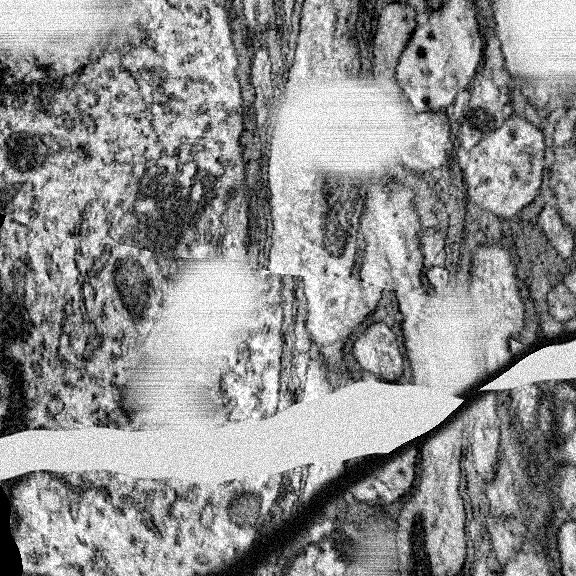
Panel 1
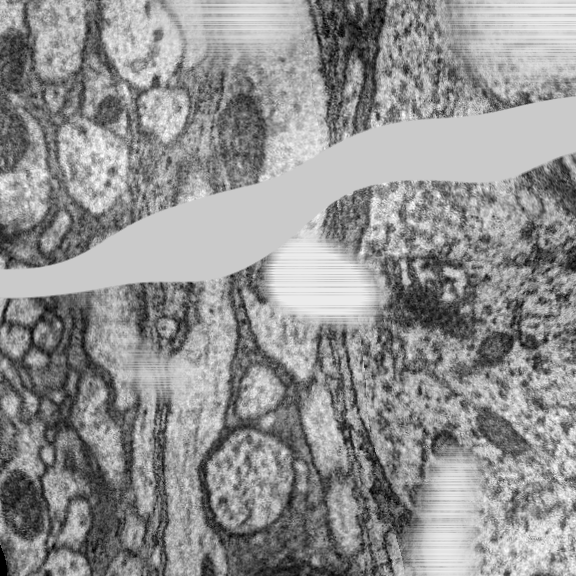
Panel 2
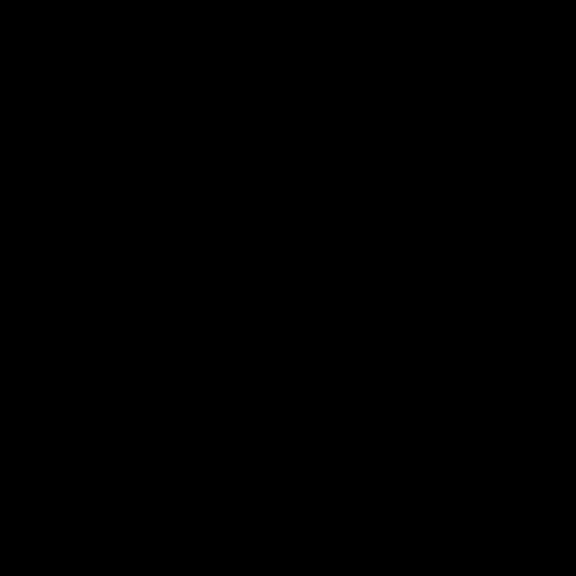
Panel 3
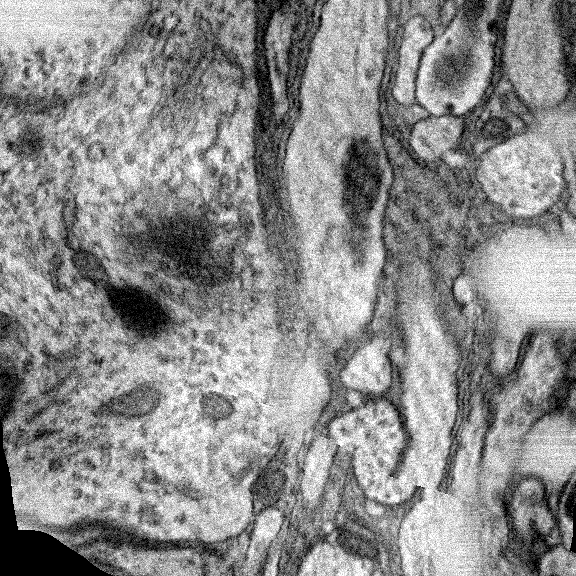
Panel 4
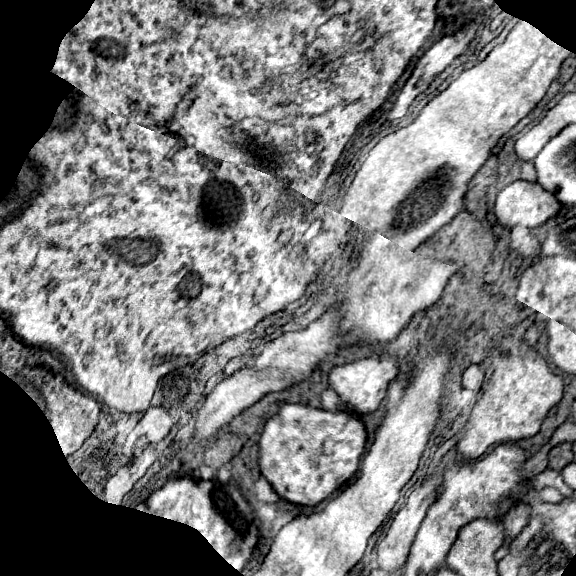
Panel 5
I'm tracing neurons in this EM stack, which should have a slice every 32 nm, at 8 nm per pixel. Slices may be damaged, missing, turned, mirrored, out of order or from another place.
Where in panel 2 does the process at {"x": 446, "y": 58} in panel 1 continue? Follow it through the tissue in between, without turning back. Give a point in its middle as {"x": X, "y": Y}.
{"x": 144, "y": 49}

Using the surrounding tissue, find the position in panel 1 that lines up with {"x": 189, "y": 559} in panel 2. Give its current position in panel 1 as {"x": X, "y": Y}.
{"x": 437, "y": 530}

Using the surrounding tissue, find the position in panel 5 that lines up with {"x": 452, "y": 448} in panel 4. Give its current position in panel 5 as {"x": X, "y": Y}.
{"x": 397, "y": 504}

